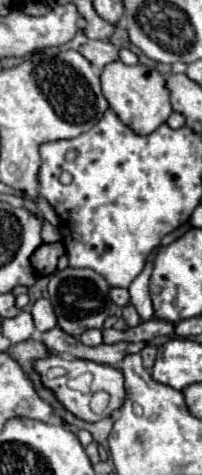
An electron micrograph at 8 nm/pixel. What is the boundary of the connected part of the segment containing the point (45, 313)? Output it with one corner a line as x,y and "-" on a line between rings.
38,299
32,305
32,319
34,319
34,327
38,333
46,333
50,329
56,327
56,317
54,317
54,309
50,305
48,299

